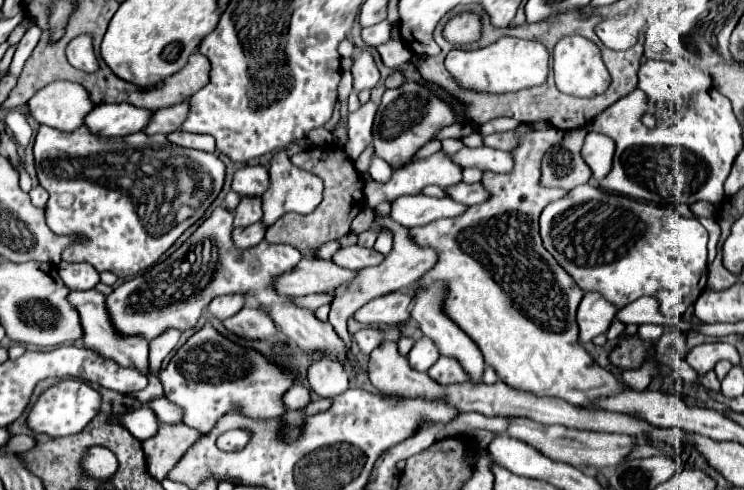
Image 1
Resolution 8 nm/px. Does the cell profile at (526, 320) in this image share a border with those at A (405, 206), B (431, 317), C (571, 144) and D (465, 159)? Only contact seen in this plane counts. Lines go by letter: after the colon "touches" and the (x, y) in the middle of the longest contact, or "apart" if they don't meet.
A: touches (439, 218)
B: touches (452, 320)
C: touches (540, 169)
D: touches (503, 172)

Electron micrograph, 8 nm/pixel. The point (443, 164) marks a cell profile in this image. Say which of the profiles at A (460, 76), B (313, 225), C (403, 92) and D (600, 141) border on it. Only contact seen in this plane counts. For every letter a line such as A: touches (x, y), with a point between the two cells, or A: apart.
A: apart
B: touches (363, 194)
C: touches (402, 166)
D: apart

